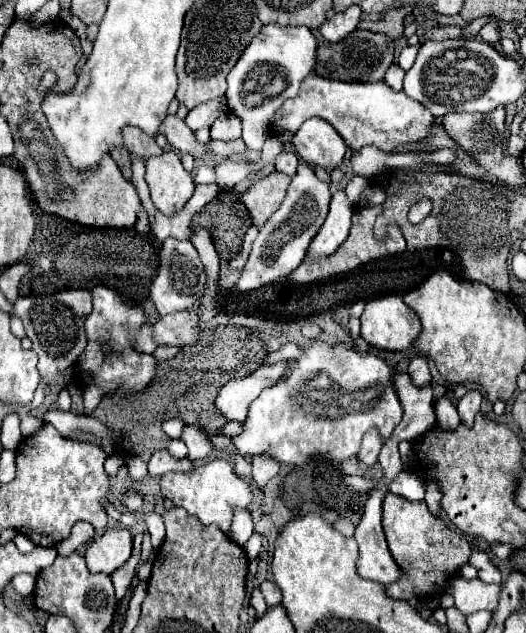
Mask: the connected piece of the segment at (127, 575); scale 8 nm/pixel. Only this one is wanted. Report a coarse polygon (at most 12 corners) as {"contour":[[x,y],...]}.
{"contour":[[143,535],[135,537],[129,561],[111,573],[117,603],[135,577]]}

